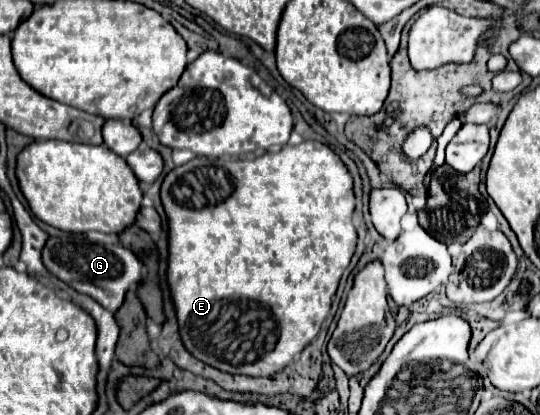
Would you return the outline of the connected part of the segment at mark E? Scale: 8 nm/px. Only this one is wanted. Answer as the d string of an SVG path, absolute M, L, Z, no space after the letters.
M301 142L299 146L283 146L279 152L267 152L253 160L235 160L235 158L193 158L183 166L173 168L161 184L161 202L169 222L169 258L167 258L167 284L171 300L177 314L179 334L185 348L201 362L229 374L245 376L271 376L281 372L291 360L301 354L301 350L317 336L321 324L325 322L331 300L337 292L339 278L347 268L355 244L357 232L351 222L355 210L353 196L353 178L341 158L323 146L321 142Z

